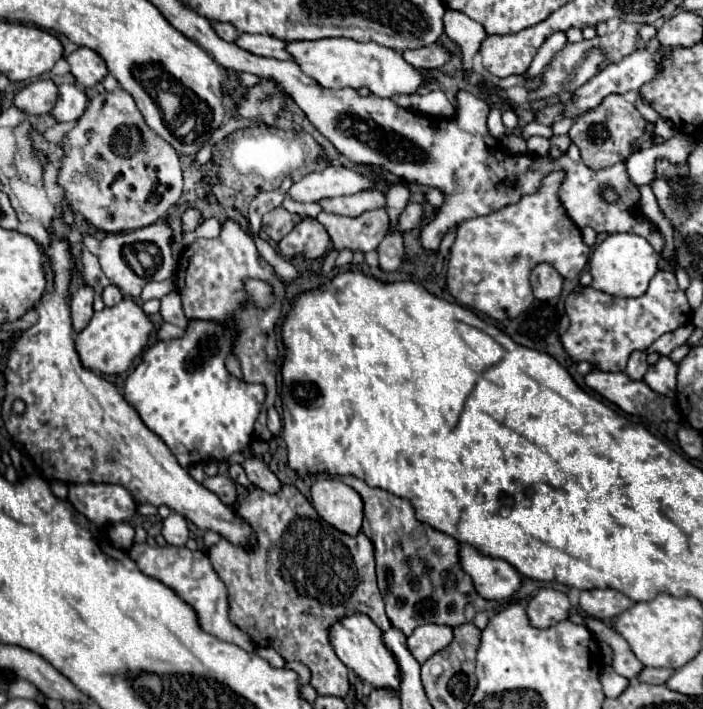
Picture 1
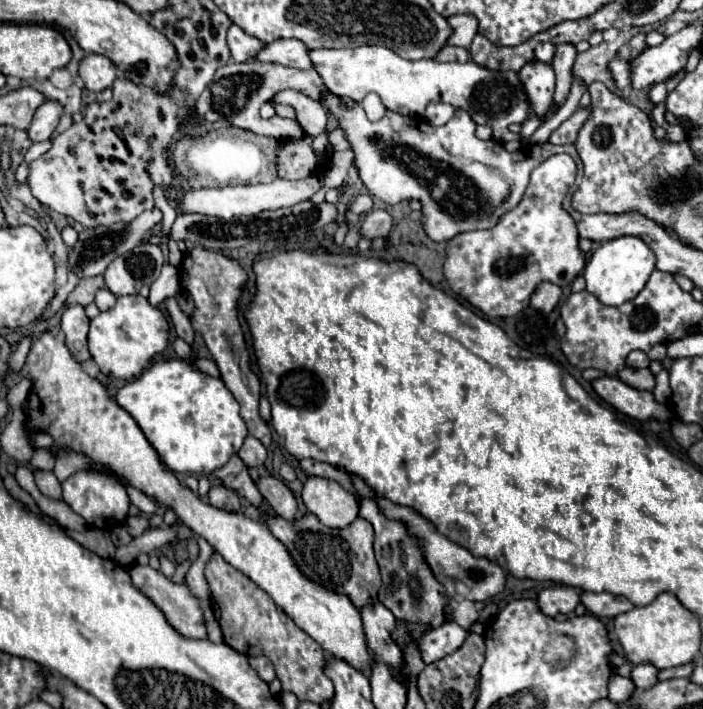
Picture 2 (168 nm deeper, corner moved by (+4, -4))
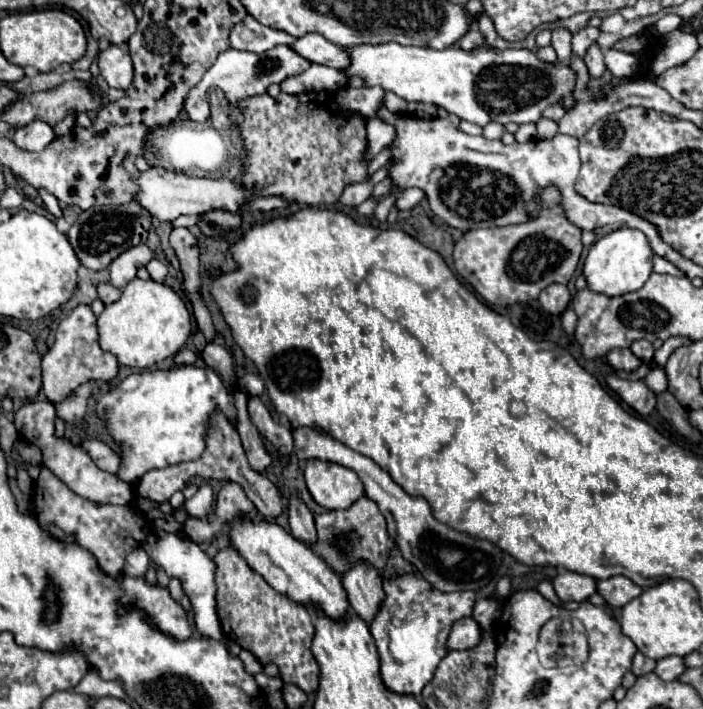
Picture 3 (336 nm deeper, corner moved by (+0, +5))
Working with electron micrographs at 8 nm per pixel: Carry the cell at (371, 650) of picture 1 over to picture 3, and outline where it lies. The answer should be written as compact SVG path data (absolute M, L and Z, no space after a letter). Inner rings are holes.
M249 518L233 520L229 536L235 550L247 560L247 564L277 592L287 594L297 604L321 608L329 618L343 618L343 614L347 614L349 602L341 578L327 568L327 564L307 544L295 540L275 522L251 522Z

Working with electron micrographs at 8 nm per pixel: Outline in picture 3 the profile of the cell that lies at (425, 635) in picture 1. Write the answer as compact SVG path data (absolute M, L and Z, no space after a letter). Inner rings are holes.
M463 618L453 624L447 644L451 650L467 650L477 646L479 640L481 640L479 624L473 618Z

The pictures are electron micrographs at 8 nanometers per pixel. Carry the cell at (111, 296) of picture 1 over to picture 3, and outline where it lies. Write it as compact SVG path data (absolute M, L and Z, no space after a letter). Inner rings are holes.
M99 284L97 292L99 292L99 298L101 298L103 304L113 304L121 296L121 290L115 288L115 286L111 286L111 284Z

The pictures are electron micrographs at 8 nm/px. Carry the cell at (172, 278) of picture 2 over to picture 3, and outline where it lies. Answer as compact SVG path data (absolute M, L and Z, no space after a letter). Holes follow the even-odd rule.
M153 258L146 266L146 269L155 282L163 282L165 276L167 276L167 266L161 260L157 260L157 258Z

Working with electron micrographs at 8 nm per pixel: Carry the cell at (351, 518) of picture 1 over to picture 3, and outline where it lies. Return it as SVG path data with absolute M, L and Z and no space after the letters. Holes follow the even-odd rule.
M315 458L307 460L305 482L313 500L327 510L349 508L365 494L359 476L351 468Z

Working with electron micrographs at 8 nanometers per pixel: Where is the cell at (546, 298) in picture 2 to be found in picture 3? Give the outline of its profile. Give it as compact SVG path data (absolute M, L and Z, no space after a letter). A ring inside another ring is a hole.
M551 284L551 286L547 286L543 292L541 292L541 296L539 296L539 302L541 302L541 306L549 312L549 314L563 314L563 310L567 308L567 304L569 304L569 300L571 300L571 294L569 294L569 290L567 290L567 286L563 286L563 284Z

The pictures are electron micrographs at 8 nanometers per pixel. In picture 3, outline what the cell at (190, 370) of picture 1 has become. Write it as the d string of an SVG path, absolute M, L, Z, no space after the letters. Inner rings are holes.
M177 366L171 370L127 376L117 388L101 396L95 406L109 436L121 446L117 478L135 484L153 468L197 460L205 450L205 428L215 408L221 408L225 416L235 422L233 396L211 368Z

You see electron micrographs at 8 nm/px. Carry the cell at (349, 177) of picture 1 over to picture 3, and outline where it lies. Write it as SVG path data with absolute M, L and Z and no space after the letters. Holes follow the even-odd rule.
M149 168L147 172L141 172L139 176L135 176L135 184L139 186L139 190L133 200L139 202L153 218L163 222L173 222L177 216L183 216L183 214L209 212L213 208L223 208L223 210L227 208L229 212L237 212L241 202L251 198L249 190L243 190L237 182L229 178L219 178L219 180L195 178L183 172L171 172L165 168Z

